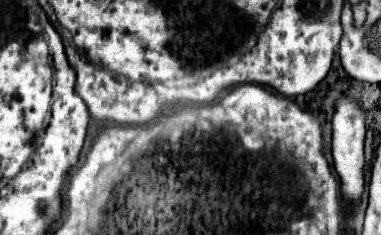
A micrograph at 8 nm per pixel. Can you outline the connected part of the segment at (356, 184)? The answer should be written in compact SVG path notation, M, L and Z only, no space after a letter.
M347 97L337 101L337 111L333 115L333 161L335 171L341 179L341 195L347 203L361 201L363 195L363 139L365 139L365 115L359 105Z

